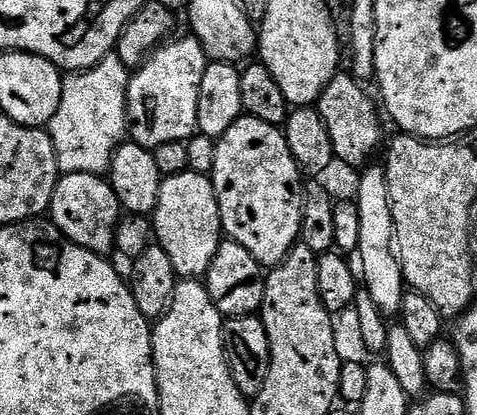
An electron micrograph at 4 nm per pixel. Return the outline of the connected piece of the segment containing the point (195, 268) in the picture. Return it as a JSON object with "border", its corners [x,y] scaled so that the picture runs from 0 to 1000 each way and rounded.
{"border":[[[394,412],[344,429],[317,530],[327,588],[350,605],[350,624],[358,624],[373,670],[428,670],[468,578],[463,511],[444,434],[428,417]]]}

